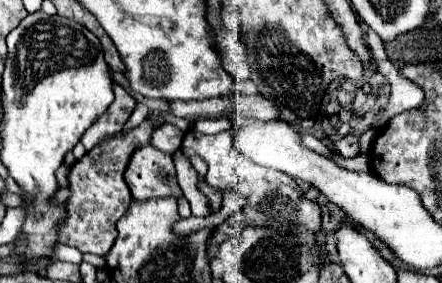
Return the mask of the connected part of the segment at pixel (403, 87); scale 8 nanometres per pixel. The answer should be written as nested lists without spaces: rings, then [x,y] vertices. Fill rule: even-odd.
[[[369,29],[365,33],[365,37],[367,37],[365,41],[367,41],[367,45],[369,45],[369,49],[371,49],[373,57],[375,57],[377,71],[387,79],[387,83],[391,87],[389,103],[385,105],[383,113],[373,123],[373,127],[379,127],[379,125],[387,123],[391,117],[395,117],[395,115],[399,115],[403,111],[421,107],[425,103],[425,93],[423,93],[423,89],[417,83],[413,83],[411,79],[403,77],[401,71],[399,71],[399,67],[395,67],[389,61],[387,53],[385,53],[385,47],[383,47],[383,39],[375,31]]]

